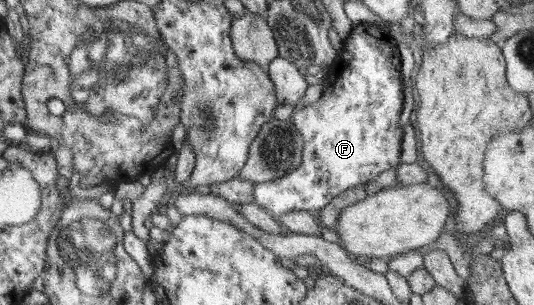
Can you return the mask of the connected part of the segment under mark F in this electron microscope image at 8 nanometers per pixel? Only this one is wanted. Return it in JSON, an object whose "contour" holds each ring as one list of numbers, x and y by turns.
{"contour":[[363,23,353,25,352,31,346,39,343,40,343,50,338,54,338,58,332,63,330,71,325,82,323,95,316,103,309,106,304,106,301,111,297,111,293,116,293,123,297,127,297,131,301,134,303,142,302,162,292,171,282,175,281,177,274,178,274,180,261,182,254,185,253,199,255,204,262,207,269,215,274,216,283,215,293,210,301,211,319,211,325,206,329,205,331,201,339,196,343,192,349,192,351,188,357,185,365,185,367,182,371,182,377,175,387,171,387,169,397,168,402,163,401,150,402,141,405,135,405,129,400,125,400,117,403,109,404,102,404,80,401,75,401,59,399,55,399,49,397,47,394,37,389,34,389,30,381,29,375,23]]}

